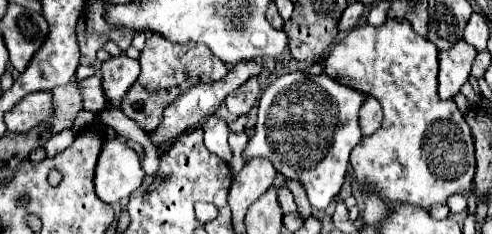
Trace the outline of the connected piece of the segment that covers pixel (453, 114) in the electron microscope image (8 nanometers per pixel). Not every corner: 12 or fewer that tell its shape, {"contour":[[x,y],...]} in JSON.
{"contour":[[410,21],[358,25],[328,77],[376,97],[360,187],[424,209],[470,193],[470,127]]}

